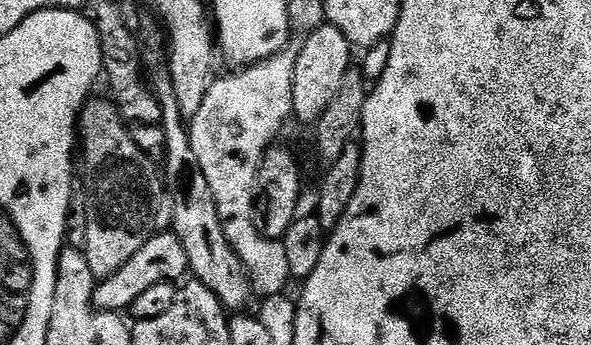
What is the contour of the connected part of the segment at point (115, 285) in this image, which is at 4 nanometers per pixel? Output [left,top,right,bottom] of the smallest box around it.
[95,229,188,312]

